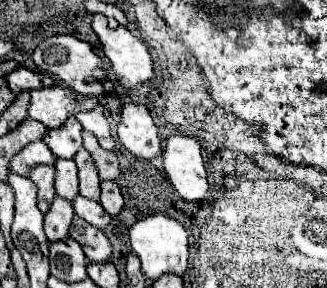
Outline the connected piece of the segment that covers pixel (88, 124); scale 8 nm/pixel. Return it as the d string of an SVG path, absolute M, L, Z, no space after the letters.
M96 106L90 112L80 112L80 114L76 114L76 118L78 118L78 122L82 124L84 130L92 132L98 138L98 142L104 150L116 150L114 138L110 136L110 124L104 118L104 108L102 106Z

